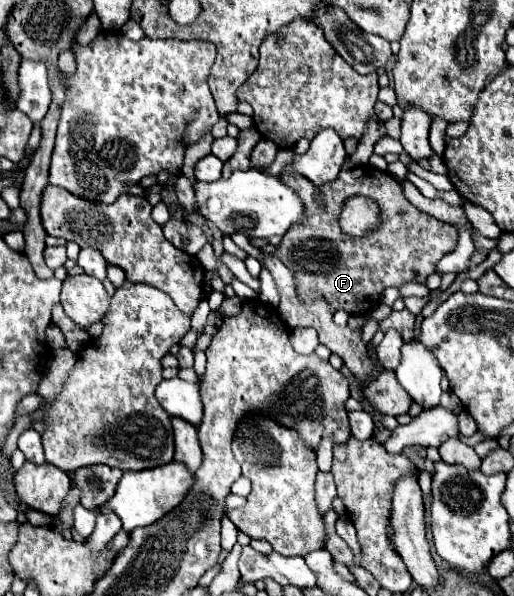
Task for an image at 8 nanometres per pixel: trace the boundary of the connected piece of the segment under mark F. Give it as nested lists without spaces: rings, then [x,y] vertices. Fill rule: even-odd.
[[[355,166],[341,170],[333,182],[321,188],[315,188],[303,176],[281,174],[279,178],[291,186],[303,202],[311,202],[311,222],[291,226],[275,250],[275,258],[295,274],[295,292],[301,302],[323,298],[331,306],[331,312],[347,310],[349,314],[367,314],[379,304],[377,300],[385,288],[407,282],[425,284],[427,276],[435,272],[437,262],[457,248],[457,228],[415,208],[389,172],[373,166]],[[319,194],[323,202],[317,200]],[[353,196],[371,198],[381,210],[379,226],[363,238],[347,238],[339,226],[339,214]]]

